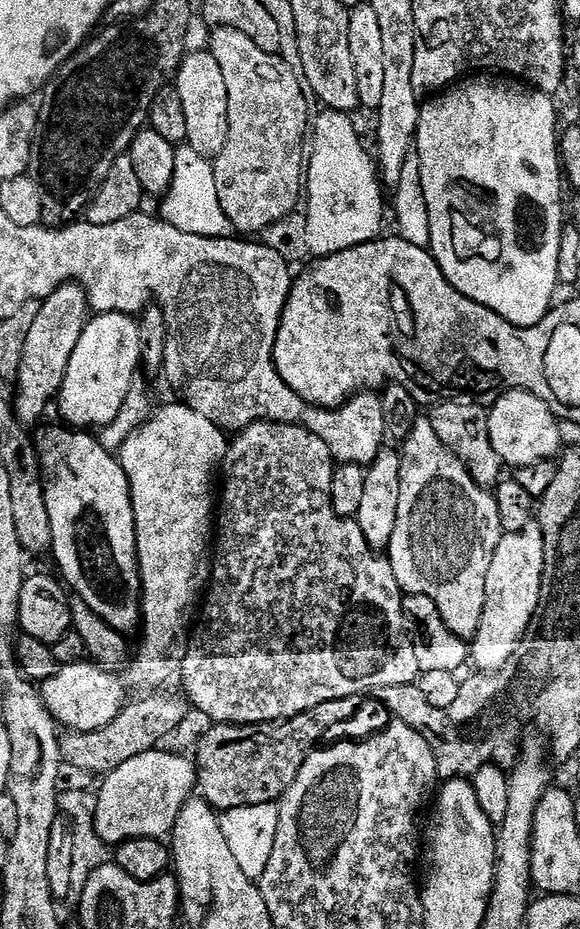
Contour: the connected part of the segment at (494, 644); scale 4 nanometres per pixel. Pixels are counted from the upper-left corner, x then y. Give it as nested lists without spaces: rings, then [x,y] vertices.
[[[531,522],[520,533],[503,533],[498,542],[498,550],[494,550],[494,558],[490,562],[490,574],[486,574],[486,606],[482,610],[482,622],[478,634],[470,641],[470,660],[485,672],[497,672],[506,662],[510,662],[510,654],[518,647],[528,633],[532,620],[541,611],[540,591],[544,574],[544,542],[543,530],[536,522]]]

